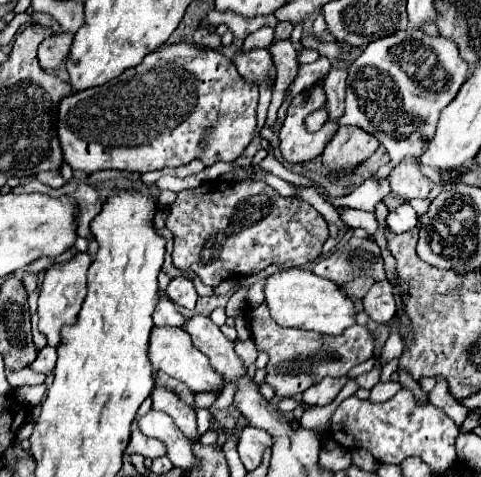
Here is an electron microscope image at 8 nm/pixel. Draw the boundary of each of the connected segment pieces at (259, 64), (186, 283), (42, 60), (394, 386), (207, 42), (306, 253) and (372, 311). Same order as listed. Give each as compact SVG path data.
M267 48L239 52L235 56L235 66L237 66L239 74L251 84L259 86L265 80L275 80L275 64L273 64L271 52Z
M177 276L169 282L167 286L167 296L179 304L179 306L185 306L189 310L195 308L195 302L197 302L197 292L195 292L195 286L193 286L193 280L189 280L187 276Z
M65 32L61 36L49 36L39 44L39 64L43 70L55 70L69 56L73 34Z
M379 382L371 388L371 402L385 402L389 398L393 398L397 394L397 390L401 390L403 386L399 382Z
M197 28L195 34L193 34L193 40L195 40L195 44L201 46L201 48L211 48L211 50L215 50L215 48L221 46L221 38L219 38L217 34L209 32L207 28Z
M205 182L199 188L183 190L177 194L177 200L169 206L171 214L167 218L167 228L175 236L173 264L179 270L193 270L205 286L217 286L223 280L241 278L251 272L261 272L267 266L279 268L299 268L321 254L321 246L329 236L325 218L301 198L283 198L277 190L265 182Z
M389 280L375 282L363 298L365 312L379 324L387 324L397 314L397 304L393 296L393 286Z

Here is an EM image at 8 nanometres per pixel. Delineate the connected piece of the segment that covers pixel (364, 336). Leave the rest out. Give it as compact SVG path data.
M267 302L253 308L245 308L245 320L249 324L257 350L269 356L269 364L265 368L265 382L275 390L277 398L291 398L295 394L301 394L325 376L347 376L353 366L373 356L373 334L369 334L359 324L347 328L341 336L329 336L301 328L283 328L277 326L271 318Z

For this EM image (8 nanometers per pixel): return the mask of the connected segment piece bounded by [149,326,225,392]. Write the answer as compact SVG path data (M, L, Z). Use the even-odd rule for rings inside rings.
M155 326L151 332L149 358L151 358L153 370L163 370L165 374L187 384L193 392L219 392L223 386L225 378L217 370L213 370L213 366L209 364L209 358L199 348L193 346L191 336L183 328L171 328L171 326L157 328Z

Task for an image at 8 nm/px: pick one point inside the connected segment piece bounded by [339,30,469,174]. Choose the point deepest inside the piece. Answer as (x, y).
(396, 89)

